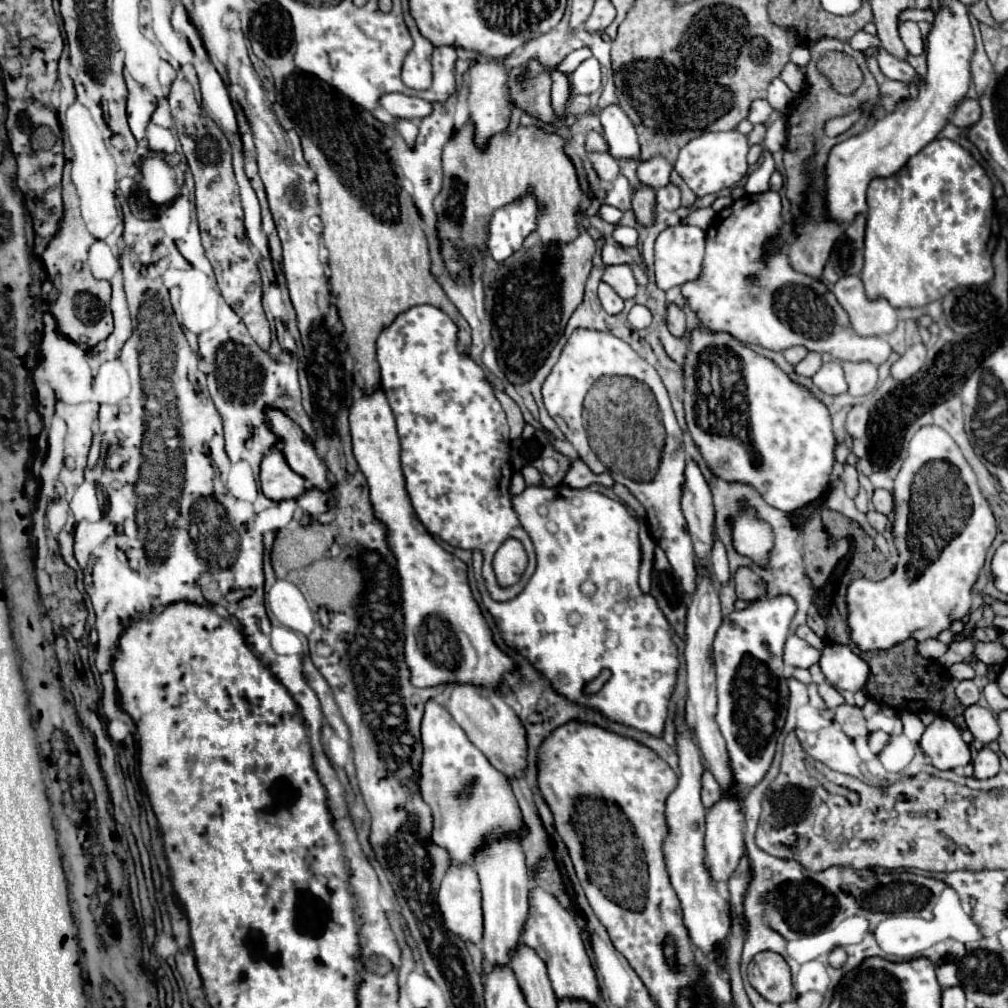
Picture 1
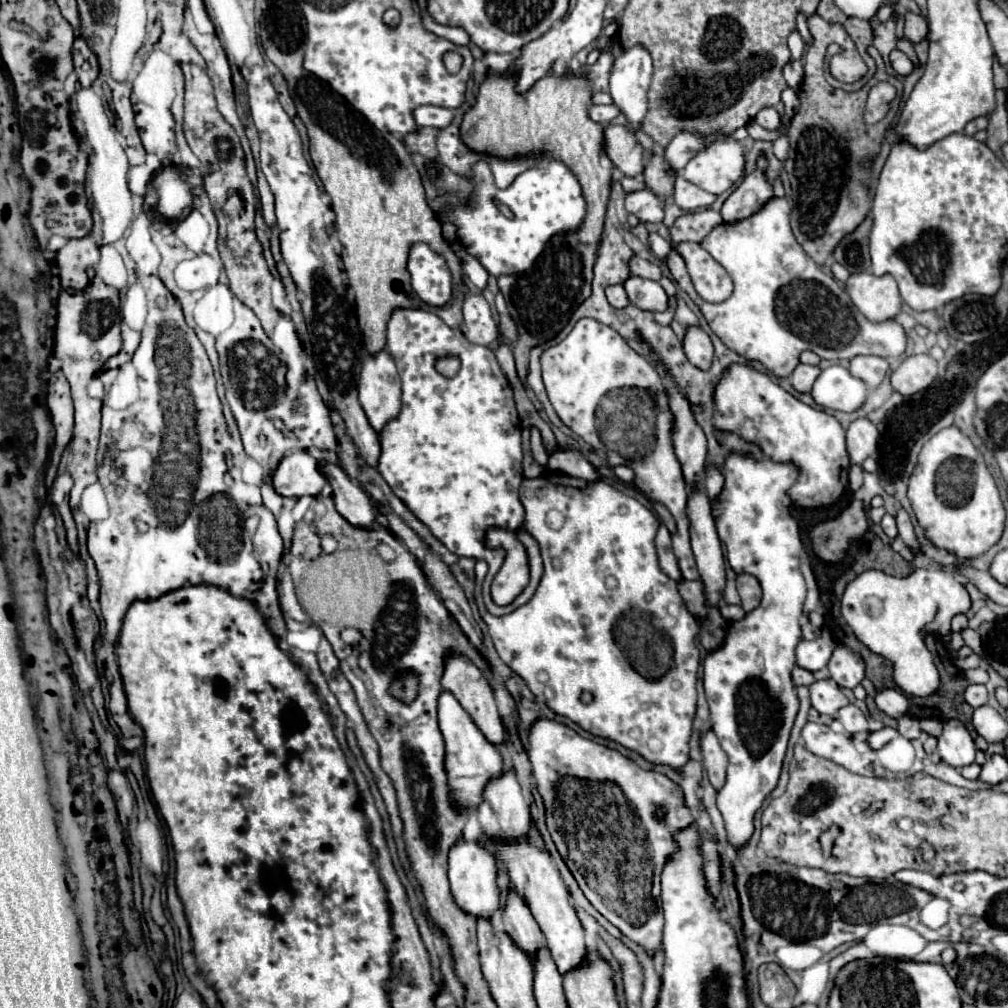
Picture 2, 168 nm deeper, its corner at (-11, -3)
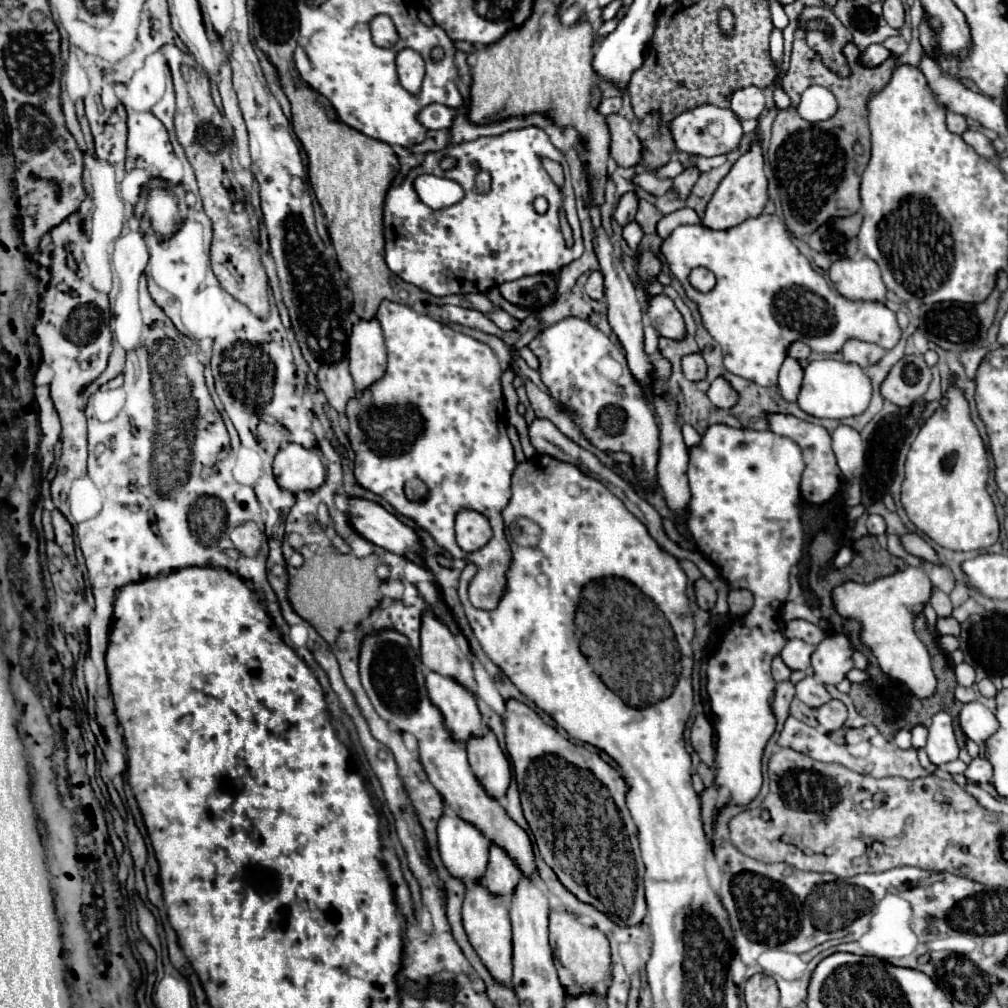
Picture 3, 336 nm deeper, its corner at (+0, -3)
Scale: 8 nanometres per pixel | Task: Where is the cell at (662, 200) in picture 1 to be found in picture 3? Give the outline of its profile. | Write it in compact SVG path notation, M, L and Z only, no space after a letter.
M696 168L684 170L682 174L678 174L678 176L672 180L672 192L676 192L676 196L678 196L680 200L686 200L686 198L690 196L690 192L692 192L698 176L700 176L700 172L698 172Z

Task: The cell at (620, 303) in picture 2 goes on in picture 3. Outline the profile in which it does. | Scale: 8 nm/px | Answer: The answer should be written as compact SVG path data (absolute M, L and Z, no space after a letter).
M596 270L596 272L592 272L590 274L590 278L588 278L588 282L586 282L586 294L590 296L590 298L594 298L594 300L604 300L604 276L602 276L602 272L600 270Z

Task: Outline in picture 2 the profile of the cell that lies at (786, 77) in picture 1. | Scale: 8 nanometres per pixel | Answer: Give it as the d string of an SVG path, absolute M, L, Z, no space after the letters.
M793 30L793 32L789 34L789 38L787 38L787 48L791 50L791 56L793 56L795 60L801 58L801 54L803 54L803 50L805 50L805 42L803 42L803 38L801 38L801 34L799 34L797 30Z

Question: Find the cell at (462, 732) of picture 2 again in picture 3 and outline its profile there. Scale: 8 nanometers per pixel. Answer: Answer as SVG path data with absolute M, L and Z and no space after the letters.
M426 674L428 698L440 710L444 718L444 728L456 742L466 744L470 738L484 736L484 726L480 722L480 712L476 698L452 678L440 674Z

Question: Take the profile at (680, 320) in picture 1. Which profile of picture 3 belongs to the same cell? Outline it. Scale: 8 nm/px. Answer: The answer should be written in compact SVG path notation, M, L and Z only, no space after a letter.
M688 354L682 358L682 370L684 370L684 376L688 380L700 380L704 378L706 374L706 362L702 358L702 354Z

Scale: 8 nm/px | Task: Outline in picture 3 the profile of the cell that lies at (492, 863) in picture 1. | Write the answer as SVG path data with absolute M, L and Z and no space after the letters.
M488 730L482 738L472 738L466 746L468 762L480 786L490 798L504 798L510 786L510 764L498 746L496 736Z

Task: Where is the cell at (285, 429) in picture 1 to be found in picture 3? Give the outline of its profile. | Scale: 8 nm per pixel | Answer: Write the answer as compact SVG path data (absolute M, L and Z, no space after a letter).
M348 498L348 520L360 536L384 550L400 556L404 556L408 550L420 554L420 542L414 530L404 526L394 514L386 512L376 502Z

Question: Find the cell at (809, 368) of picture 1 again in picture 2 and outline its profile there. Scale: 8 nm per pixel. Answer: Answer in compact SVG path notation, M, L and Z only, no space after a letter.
M799 364L795 370L793 370L793 374L789 376L789 380L791 380L791 384L793 384L793 388L797 390L797 392L811 392L811 386L813 386L813 382L815 382L815 378L819 376L819 368L817 366L809 366L809 364Z

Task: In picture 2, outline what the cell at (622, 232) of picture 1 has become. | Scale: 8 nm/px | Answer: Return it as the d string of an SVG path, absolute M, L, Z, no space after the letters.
M771 198L759 212L737 222L719 224L701 246L727 270L735 290L721 304L701 300L687 274L683 256L657 232L649 234L649 246L655 256L663 258L677 284L701 306L709 328L745 360L761 362L773 376L789 376L803 350L813 350L827 360L853 358L857 354L875 354L897 358L905 352L907 336L897 320L871 322L859 314L849 294L833 276L821 272L815 260L795 242L789 226L791 206L785 198Z

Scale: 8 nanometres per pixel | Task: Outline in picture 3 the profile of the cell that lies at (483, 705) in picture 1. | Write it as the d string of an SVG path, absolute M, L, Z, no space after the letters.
M424 614L420 630L420 660L426 672L438 672L476 694L476 680L468 656L458 648L452 632L432 614Z

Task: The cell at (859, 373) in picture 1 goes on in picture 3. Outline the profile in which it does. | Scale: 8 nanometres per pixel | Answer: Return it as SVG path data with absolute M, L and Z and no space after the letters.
M848 340L844 344L844 348L842 348L842 360L858 364L864 370L868 366L876 364L882 356L884 356L884 350L880 350L880 346L868 344L868 342L860 342L860 340Z

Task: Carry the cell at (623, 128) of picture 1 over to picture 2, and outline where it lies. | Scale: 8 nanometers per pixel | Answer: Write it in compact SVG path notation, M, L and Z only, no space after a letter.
M635 44L627 50L617 52L613 58L613 66L609 72L609 92L613 102L633 124L629 126L631 130L641 124L647 112L647 92L651 84L651 74L651 54L645 46Z

